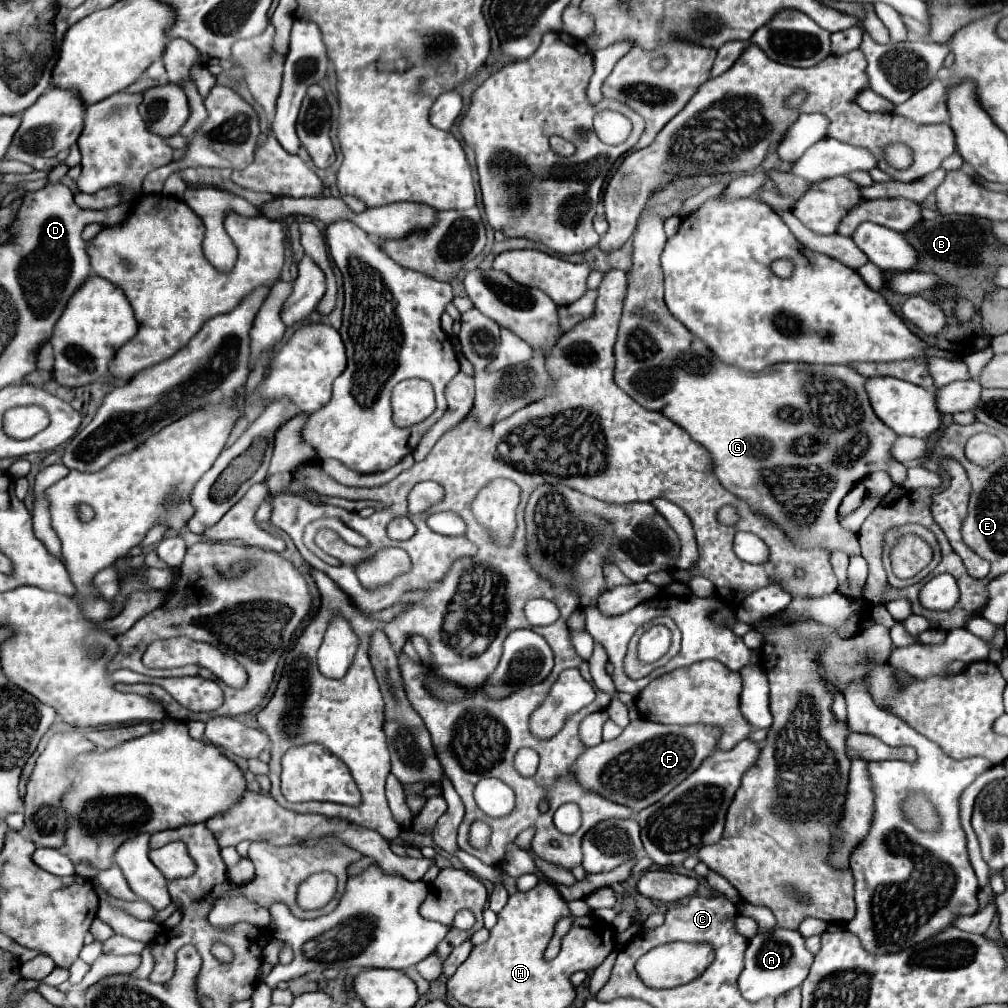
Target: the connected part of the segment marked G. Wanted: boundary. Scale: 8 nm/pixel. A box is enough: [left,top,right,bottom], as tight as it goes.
[615,213,929,547]

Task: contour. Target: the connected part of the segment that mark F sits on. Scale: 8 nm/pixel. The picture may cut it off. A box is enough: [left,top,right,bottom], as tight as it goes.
[575,719,719,813]

